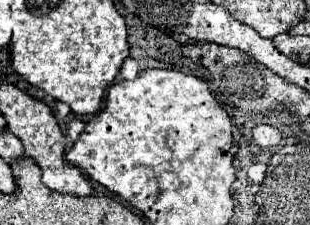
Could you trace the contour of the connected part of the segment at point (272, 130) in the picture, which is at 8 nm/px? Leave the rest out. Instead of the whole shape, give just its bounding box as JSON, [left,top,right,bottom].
[253,123,283,149]

